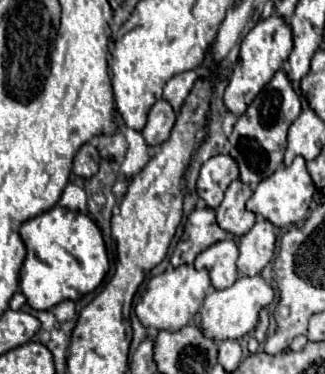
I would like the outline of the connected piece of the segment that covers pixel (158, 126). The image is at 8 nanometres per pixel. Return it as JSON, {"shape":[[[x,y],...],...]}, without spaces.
{"shape":[[[158,100],[152,106],[152,110],[148,114],[148,122],[146,122],[144,130],[142,130],[144,140],[152,148],[158,148],[164,140],[168,140],[174,122],[176,122],[176,114],[174,114],[172,106],[166,100]]]}

